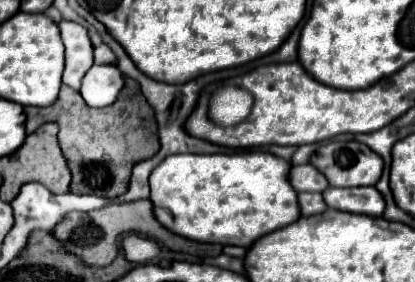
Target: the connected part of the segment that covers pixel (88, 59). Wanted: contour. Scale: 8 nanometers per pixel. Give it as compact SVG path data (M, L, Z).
M62 20L58 26L60 26L62 42L66 48L66 68L64 68L62 82L78 90L84 74L94 64L94 46L90 42L88 30L82 24Z

